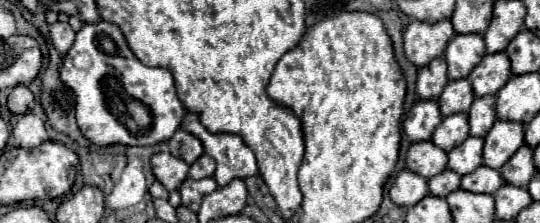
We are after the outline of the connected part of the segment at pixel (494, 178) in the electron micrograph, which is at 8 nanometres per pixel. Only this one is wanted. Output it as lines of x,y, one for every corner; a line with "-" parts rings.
480,165
472,173
462,177
462,185
466,191
476,191
476,193
496,193
504,185
504,179
500,171

